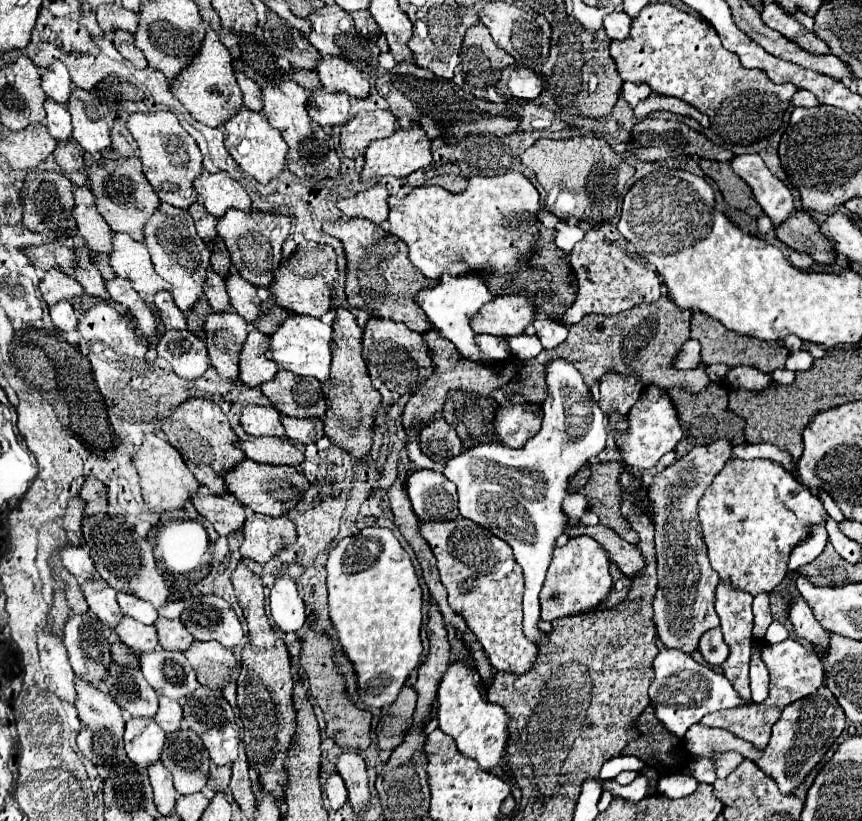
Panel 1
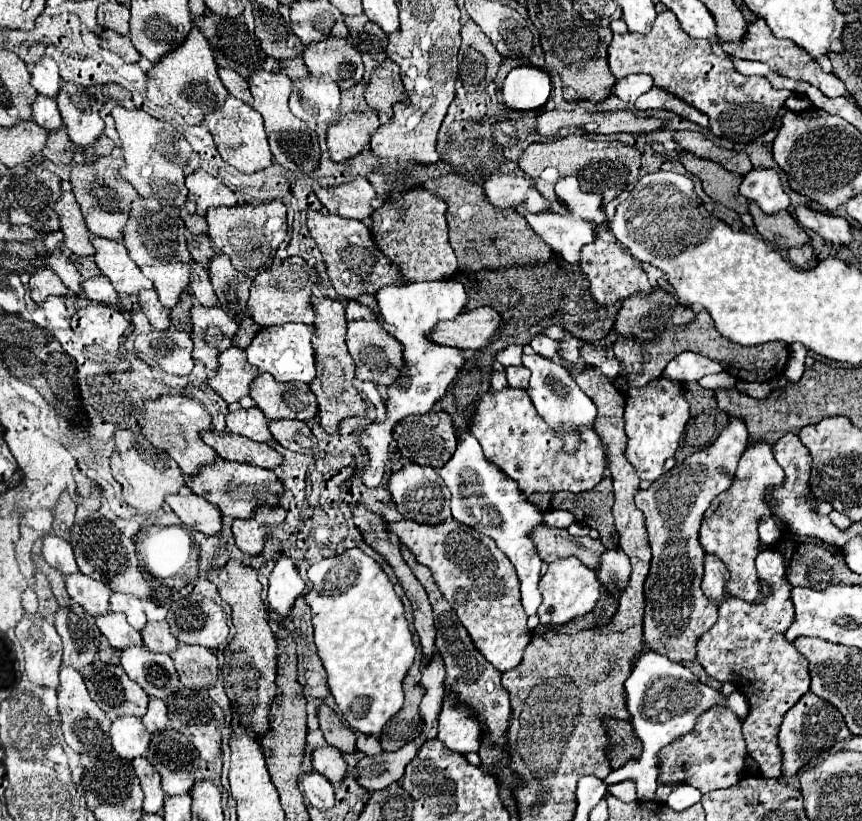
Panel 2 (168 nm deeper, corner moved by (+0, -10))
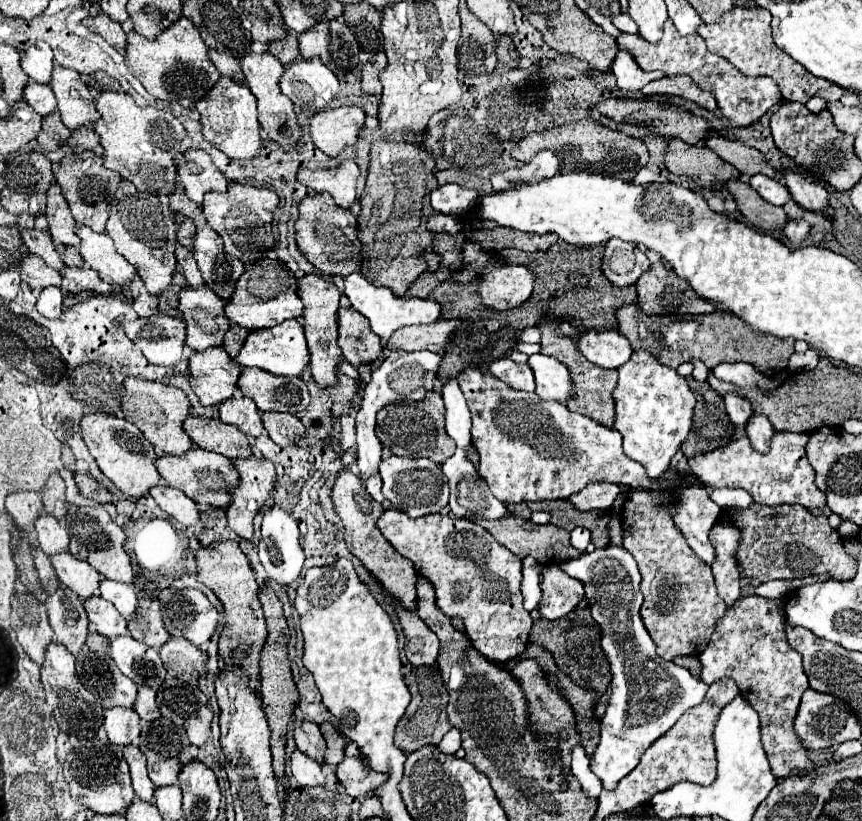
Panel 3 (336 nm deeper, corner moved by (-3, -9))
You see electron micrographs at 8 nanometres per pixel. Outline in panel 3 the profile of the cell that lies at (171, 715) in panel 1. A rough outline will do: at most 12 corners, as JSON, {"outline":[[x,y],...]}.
{"outline":[[150,687],[138,689],[134,711],[144,721],[160,717],[156,691]]}

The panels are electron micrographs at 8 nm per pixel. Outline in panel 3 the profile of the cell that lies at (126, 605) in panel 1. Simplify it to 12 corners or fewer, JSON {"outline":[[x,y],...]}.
{"outline":[[102,579],[100,595],[126,619],[138,609],[134,585]]}

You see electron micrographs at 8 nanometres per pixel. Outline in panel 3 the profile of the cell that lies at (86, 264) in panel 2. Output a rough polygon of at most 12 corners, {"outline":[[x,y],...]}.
{"outline":[[58,247],[68,267],[84,267],[84,259],[74,247]]}

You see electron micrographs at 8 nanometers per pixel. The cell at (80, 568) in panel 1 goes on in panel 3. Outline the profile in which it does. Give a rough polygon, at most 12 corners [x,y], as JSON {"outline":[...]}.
{"outline":[[54,517],[36,521],[40,549],[48,557],[68,551],[68,531]]}

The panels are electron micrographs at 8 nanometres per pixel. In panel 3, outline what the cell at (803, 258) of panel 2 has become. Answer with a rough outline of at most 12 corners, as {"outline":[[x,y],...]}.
{"outline":[[790,219],[784,227],[794,245],[802,245],[808,239],[808,225],[804,219]]}

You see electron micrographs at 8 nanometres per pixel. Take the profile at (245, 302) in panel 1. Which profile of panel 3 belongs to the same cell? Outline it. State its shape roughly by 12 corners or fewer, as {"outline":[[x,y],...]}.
{"outline":[[208,225],[194,237],[204,283],[230,301],[240,261],[226,261],[222,237]]}

